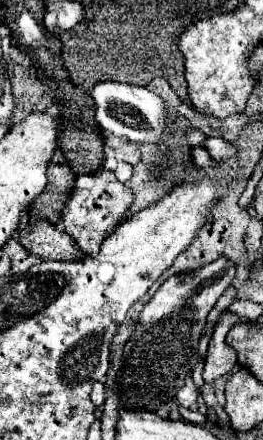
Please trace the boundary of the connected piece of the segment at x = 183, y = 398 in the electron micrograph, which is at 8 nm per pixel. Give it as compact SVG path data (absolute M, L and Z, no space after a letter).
M187 376L185 386L177 392L177 404L181 404L181 406L189 408L193 402L197 402L197 398L199 398L199 390L197 390L197 386L195 386L193 378L191 378L191 376Z

